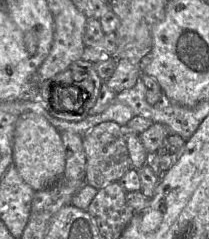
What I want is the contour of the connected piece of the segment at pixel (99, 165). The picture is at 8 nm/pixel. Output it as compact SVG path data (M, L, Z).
M114 121L95 125L83 136L85 181L96 189L118 182L132 167L127 148L127 126Z

